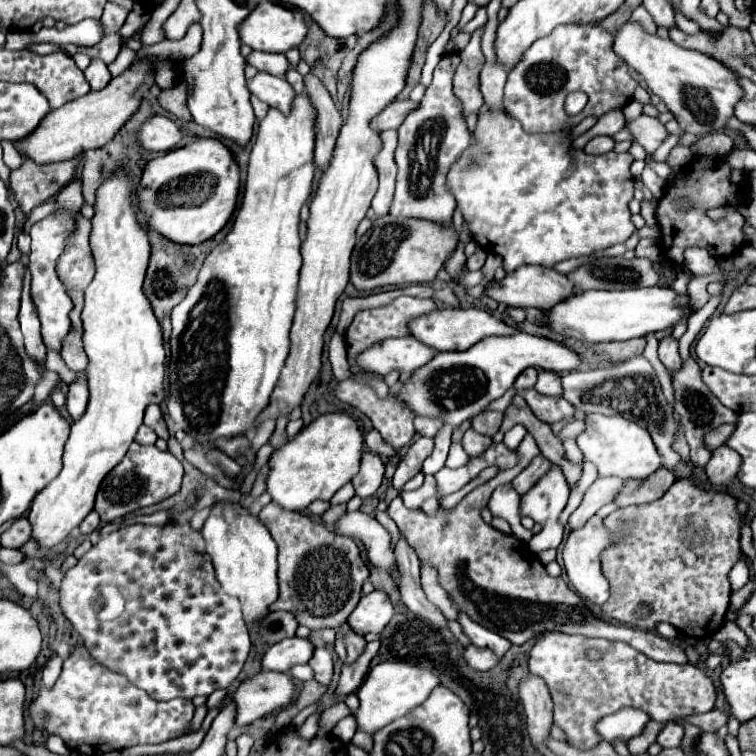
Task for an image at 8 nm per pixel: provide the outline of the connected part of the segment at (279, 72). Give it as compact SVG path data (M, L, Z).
M252 51L246 59L250 65L254 65L258 71L276 75L276 77L284 77L290 69L290 63L286 59L286 55L280 53L264 53L264 51Z

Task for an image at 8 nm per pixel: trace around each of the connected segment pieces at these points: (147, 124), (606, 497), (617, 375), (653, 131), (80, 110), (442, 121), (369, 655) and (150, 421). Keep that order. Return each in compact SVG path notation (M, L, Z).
M154 115L140 125L138 139L148 151L170 151L180 141L180 129L172 119Z
M604 477L604 479L596 479L588 491L584 493L584 499L580 503L580 507L570 515L568 519L568 527L570 529L576 529L576 527L582 527L602 505L610 503L616 493L622 489L622 479L618 477Z
M634 357L624 363L588 369L588 371L570 371L562 375L564 399L568 399L576 409L584 413L602 413L602 415L626 415L630 421L644 427L662 457L666 469L674 469L680 461L680 455L674 451L674 441L678 437L678 423L674 419L674 409L666 401L658 377L654 375L652 365L644 357Z
M640 115L638 119L628 121L626 129L634 137L634 141L640 143L648 153L654 153L668 135L666 127L656 117L648 117L648 115Z
M134 63L122 75L114 77L104 89L90 91L88 95L78 97L56 111L50 111L40 121L36 131L16 141L14 147L22 157L28 157L40 165L60 163L64 159L74 159L76 155L82 155L88 149L104 147L116 135L116 131L128 121L128 117L140 107L142 95L138 95L138 87L144 83L144 77L148 73L150 69L146 63Z
M448 53L440 59L438 67L434 69L434 79L428 85L424 99L420 101L420 109L410 113L398 129L398 177L394 201L390 207L392 217L414 217L428 219L432 223L452 223L456 201L446 189L446 173L472 139L462 115L460 99L456 99L452 91L452 77L458 63L458 53Z
M380 641L368 643L368 647L360 655L360 659L356 659L356 663L342 667L340 681L338 681L338 689L336 689L336 695L338 697L344 697L344 695L348 695L348 693L352 693L352 691L356 691L360 687L362 679L366 677L366 673L370 669L370 661L378 653L378 647L380 647Z
M148 405L146 415L144 415L144 425L152 427L160 439L168 439L168 429L162 419L162 411L158 405Z

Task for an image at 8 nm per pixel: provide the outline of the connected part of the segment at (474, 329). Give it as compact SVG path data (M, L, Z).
M470 307L470 309L436 309L428 315L412 319L412 323L408 323L408 331L414 339L418 339L420 343L424 343L436 351L466 351L468 347L472 347L474 343L478 343L484 337L516 333L516 329L512 329L510 325L500 321L496 315L492 315L484 309L476 309L476 307Z

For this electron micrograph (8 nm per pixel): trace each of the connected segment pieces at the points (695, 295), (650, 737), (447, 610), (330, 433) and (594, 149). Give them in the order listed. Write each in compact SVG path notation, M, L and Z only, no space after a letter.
M710 275L710 277L692 277L692 281L688 283L688 297L692 301L692 307L690 311L698 311L702 305L706 305L706 301L710 299L708 291L706 291L706 285L710 281L716 281L718 275Z
M650 721L650 723L646 725L646 729L644 729L642 735L638 735L638 737L634 737L634 739L628 741L628 749L630 749L630 753L632 753L632 755L642 755L642 753L646 753L648 747L650 747L652 743L656 743L658 731L662 731L664 725L666 725L666 723Z
M422 565L422 589L424 589L426 597L444 613L446 619L456 621L456 609L454 609L452 601L448 599L446 591L436 583L436 571L426 565Z
M324 413L306 425L284 447L276 449L270 459L270 473L266 491L286 511L304 511L312 501L330 501L332 495L346 485L360 469L360 455L364 453L364 433L358 423L342 413Z
M594 137L584 147L584 151L588 151L588 153L606 153L610 149L614 149L614 139L612 137Z

